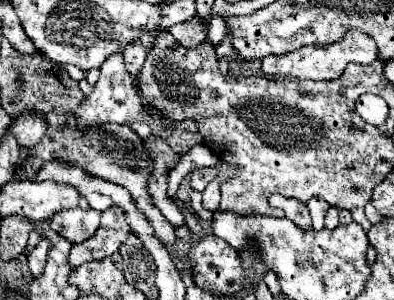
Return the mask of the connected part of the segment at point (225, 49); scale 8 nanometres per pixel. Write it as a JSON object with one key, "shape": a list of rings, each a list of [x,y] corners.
{"shape":[[[229,35],[223,39],[221,45],[215,47],[215,51],[217,51],[217,57],[229,57],[229,59],[235,59],[235,61],[243,61],[239,57],[239,53],[235,53],[235,49],[231,49],[231,37]]]}

